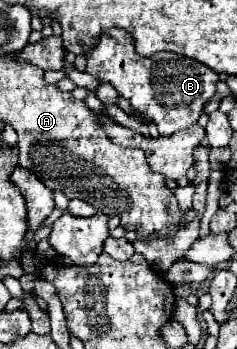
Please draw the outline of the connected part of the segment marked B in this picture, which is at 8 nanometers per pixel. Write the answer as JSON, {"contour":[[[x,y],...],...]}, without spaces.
{"contour":[[[119,27],[101,35],[99,45],[89,53],[85,71],[99,81],[111,83],[137,113],[155,121],[159,135],[171,135],[183,127],[191,127],[203,113],[205,103],[213,97],[219,81],[219,75],[213,69],[185,55],[163,51],[151,57],[141,57],[135,51],[133,37]]]}

